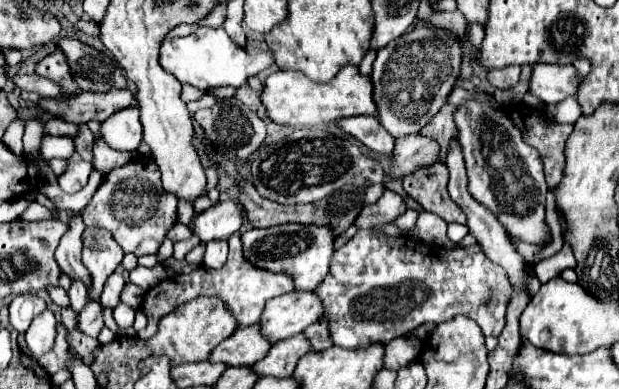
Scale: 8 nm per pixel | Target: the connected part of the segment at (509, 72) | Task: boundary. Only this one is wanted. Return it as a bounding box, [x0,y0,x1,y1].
[489,65,521,89]

